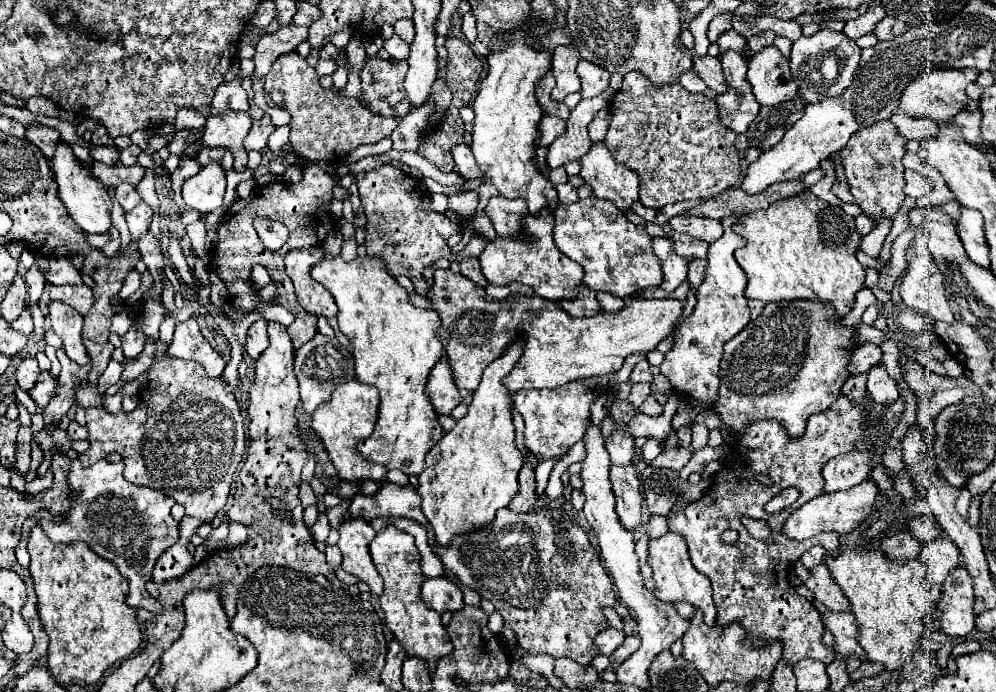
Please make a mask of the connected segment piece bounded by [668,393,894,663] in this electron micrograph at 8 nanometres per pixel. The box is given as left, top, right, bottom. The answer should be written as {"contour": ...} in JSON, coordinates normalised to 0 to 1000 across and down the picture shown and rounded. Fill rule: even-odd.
{"contour":[[[843,568],[843,574],[835,582],[835,591],[823,600],[815,600],[811,605],[807,629],[799,634],[793,634],[787,626],[787,614],[783,614],[783,608],[755,608],[755,614],[751,614],[747,626],[737,626],[733,658],[729,666],[725,666],[725,678],[717,686],[711,710],[687,738],[673,744],[673,767],[689,776],[695,816],[715,842],[717,874],[721,883],[719,900],[731,903],[735,897],[741,897],[753,918],[757,918],[757,926],[761,932],[765,932],[769,923],[783,923],[787,935],[787,952],[793,952],[795,958],[809,949],[823,952],[827,958],[833,958],[837,952],[837,941],[827,935],[823,926],[823,918],[827,915],[823,886],[809,863],[799,857],[793,842],[793,828],[795,816],[815,788],[839,796],[843,790],[843,782],[839,770],[823,770],[819,776],[813,776],[811,782],[795,782],[793,776],[787,776],[785,762],[791,744],[803,733],[803,727],[825,715],[829,701],[825,675],[835,660],[859,652],[861,637],[869,637],[871,643],[880,646],[896,632],[898,611],[894,614],[892,605],[888,605],[888,614],[884,614],[884,605],[876,608],[871,591],[878,585],[880,582],[876,579],[873,568],[869,571],[867,582],[857,582],[847,568]],[[761,684],[771,686],[775,692],[775,701],[765,701],[761,692],[757,692]],[[789,704],[801,704],[805,712],[803,721],[783,741],[769,741],[767,730]],[[745,747],[769,750],[777,767],[777,782],[767,785],[753,776],[743,756]],[[729,764],[741,767],[741,785],[731,788],[723,779]]]}

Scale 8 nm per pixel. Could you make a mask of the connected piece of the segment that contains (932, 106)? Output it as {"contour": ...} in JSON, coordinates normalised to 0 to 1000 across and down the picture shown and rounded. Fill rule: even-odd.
{"contour":[[[942,100],[942,103],[934,103],[928,105],[924,111],[920,111],[908,132],[906,132],[906,143],[904,143],[904,158],[916,169],[930,169],[936,175],[952,175],[956,172],[960,163],[964,163],[964,158],[968,158],[968,152],[972,149],[972,137],[970,137],[970,126],[974,120],[980,120],[984,103],[982,100]]]}

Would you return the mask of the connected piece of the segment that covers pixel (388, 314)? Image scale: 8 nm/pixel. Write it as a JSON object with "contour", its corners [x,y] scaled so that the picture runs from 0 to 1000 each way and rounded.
{"contour":[[[337,368],[323,374],[313,386],[313,400],[337,432],[341,478],[353,493],[357,548],[382,565],[380,611],[376,626],[359,640],[361,658],[388,678],[422,686],[428,675],[428,652],[446,629],[428,571],[430,539],[444,516],[444,499],[438,487],[442,475],[440,452],[416,444],[408,418],[386,389],[386,377],[380,371],[345,377]]]}

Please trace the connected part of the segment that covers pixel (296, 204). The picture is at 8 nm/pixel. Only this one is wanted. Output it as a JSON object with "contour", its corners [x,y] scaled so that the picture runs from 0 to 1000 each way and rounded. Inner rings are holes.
{"contour":[[[317,238],[307,241],[305,244],[305,259],[297,267],[287,264],[287,262],[259,267],[249,288],[239,288],[223,311],[221,325],[219,325],[219,351],[213,360],[213,386],[219,395],[219,400],[229,409],[229,421],[231,421],[231,432],[233,432],[235,444],[241,444],[241,447],[247,447],[247,449],[257,447],[259,432],[257,432],[257,421],[253,418],[251,392],[253,392],[255,380],[262,382],[268,389],[273,406],[279,415],[277,429],[281,429],[283,444],[291,447],[297,455],[297,470],[289,473],[289,481],[291,481],[297,504],[317,484],[317,458],[313,452],[301,447],[301,438],[297,435],[297,426],[295,426],[295,412],[289,403],[284,376],[287,366],[293,360],[321,354],[327,345],[327,337],[331,331],[335,331],[335,319],[329,311],[329,302],[323,296],[323,290],[329,288],[327,273],[331,273],[331,288],[333,288],[333,270],[335,270],[335,259]],[[258,314],[269,314],[285,322],[287,331],[290,331],[291,335],[287,354],[284,354],[278,364],[263,364],[263,351],[261,351],[259,337],[255,334],[255,325],[253,325]]]}

